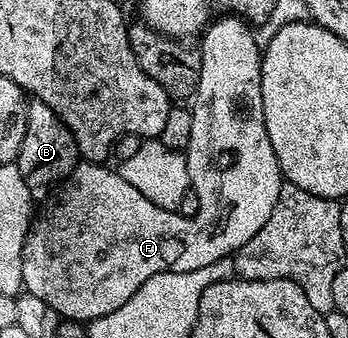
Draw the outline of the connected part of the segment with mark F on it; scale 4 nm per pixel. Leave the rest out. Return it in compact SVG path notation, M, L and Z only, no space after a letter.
M217 17L205 28L199 39L199 42L201 42L199 44L201 76L199 77L196 96L191 103L193 112L191 141L183 152L187 173L189 174L190 188L199 197L196 215L183 215L176 210L155 205L151 201L147 201L147 197L143 197L143 193L139 193L135 189L135 185L127 185L127 181L123 181L123 177L116 170L108 171L108 166L100 163L81 161L78 162L77 168L69 174L68 179L64 180L56 188L56 191L58 190L57 196L42 209L41 216L39 216L39 211L36 218L32 220L25 243L22 246L23 287L28 294L39 297L42 301L47 301L47 305L51 305L51 309L55 309L55 313L62 320L92 321L103 317L107 313L115 313L115 309L119 309L125 301L132 297L149 277L164 271L202 269L203 266L225 261L228 255L230 258L243 245L247 245L247 241L251 241L251 237L255 237L255 233L259 233L259 229L263 229L263 225L267 225L267 217L271 217L271 209L275 209L275 201L279 201L283 176L279 161L275 157L275 149L271 149L271 137L267 137L267 125L263 117L263 85L261 84L261 57L263 51L259 43L257 47L257 39L248 29L250 30L246 20L236 17Z

